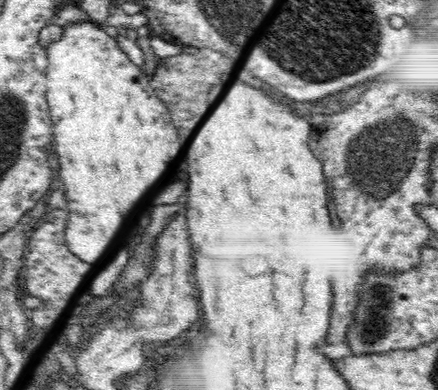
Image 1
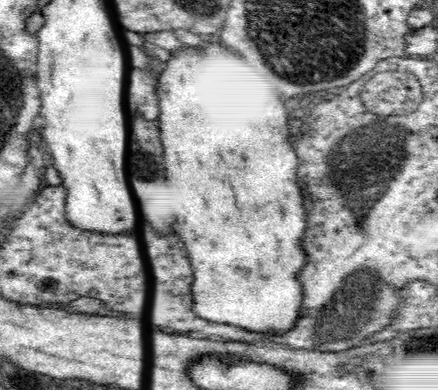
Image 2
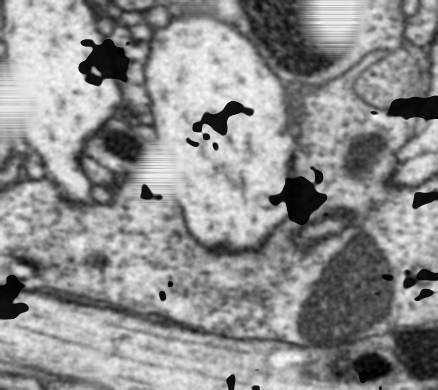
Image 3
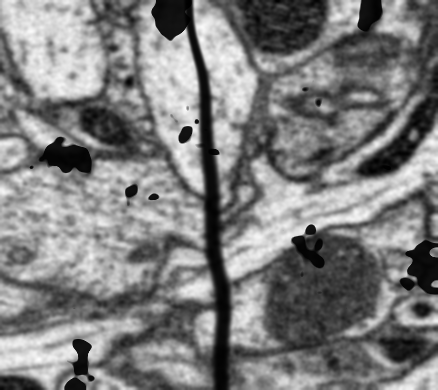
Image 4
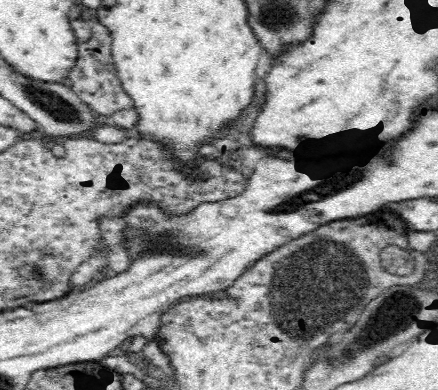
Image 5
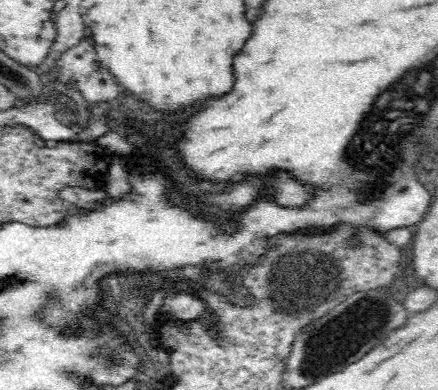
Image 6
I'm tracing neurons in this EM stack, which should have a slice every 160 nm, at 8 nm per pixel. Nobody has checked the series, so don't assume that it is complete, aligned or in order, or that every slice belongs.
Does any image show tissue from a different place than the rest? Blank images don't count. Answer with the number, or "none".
none

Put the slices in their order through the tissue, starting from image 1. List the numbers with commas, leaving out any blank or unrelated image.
1, 2, 3, 4, 5, 6

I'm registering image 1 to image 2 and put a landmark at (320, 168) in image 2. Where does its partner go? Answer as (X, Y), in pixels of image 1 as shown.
(326, 161)

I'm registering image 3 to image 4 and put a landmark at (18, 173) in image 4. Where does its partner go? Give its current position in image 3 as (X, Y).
(8, 174)

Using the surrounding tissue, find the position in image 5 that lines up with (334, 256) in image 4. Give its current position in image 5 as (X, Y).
(344, 255)

